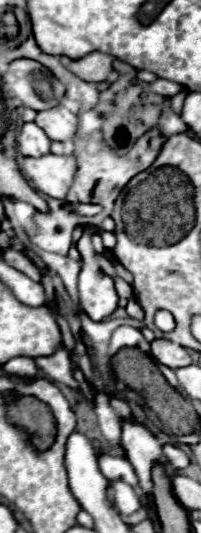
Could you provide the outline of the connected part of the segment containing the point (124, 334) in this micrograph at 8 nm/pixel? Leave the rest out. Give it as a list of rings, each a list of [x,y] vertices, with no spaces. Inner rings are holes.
[[[122,325],[122,327],[118,327],[118,329],[114,331],[112,341],[110,341],[110,349],[108,349],[110,355],[114,355],[120,347],[140,347],[142,351],[150,353],[150,345],[144,341],[142,331],[136,329],[136,327],[126,327],[126,325]]]

